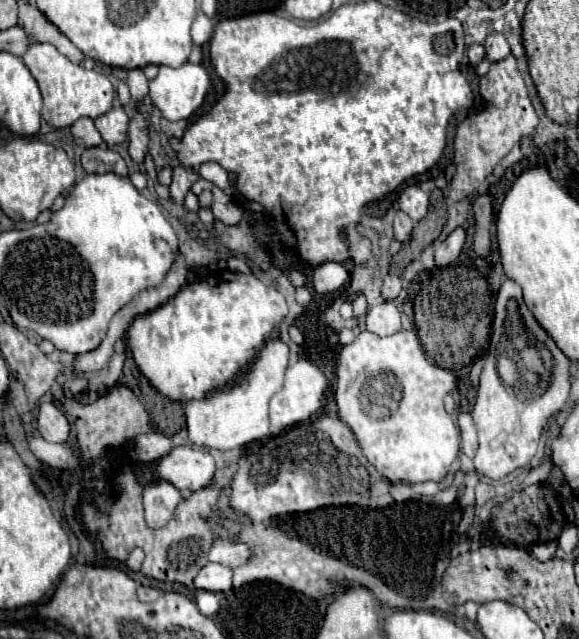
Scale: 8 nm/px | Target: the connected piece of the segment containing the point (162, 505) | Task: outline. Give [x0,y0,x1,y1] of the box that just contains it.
[143,480,183,528]

